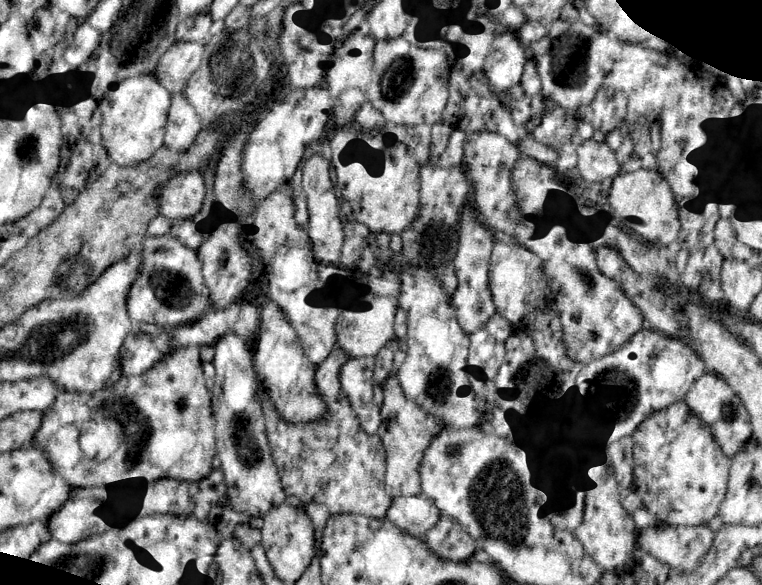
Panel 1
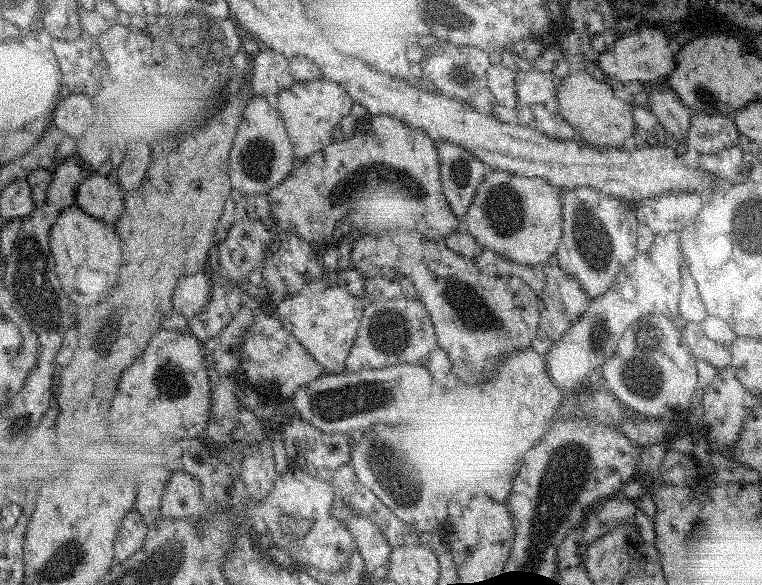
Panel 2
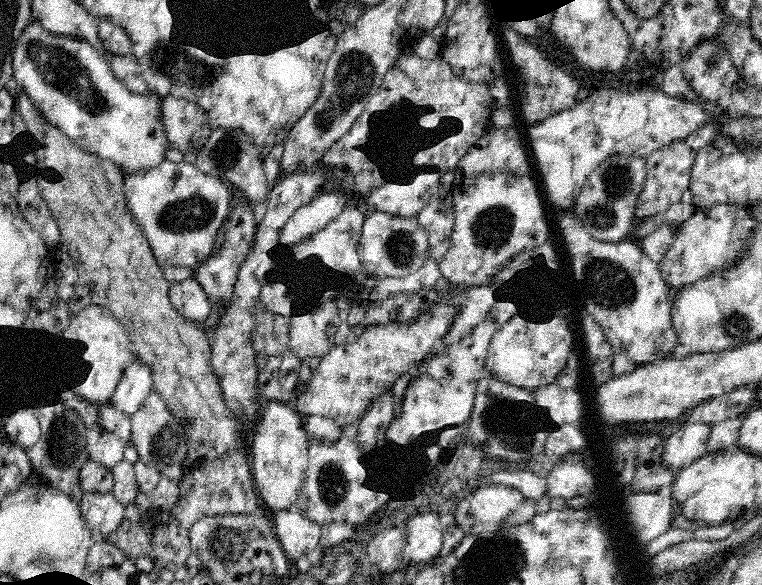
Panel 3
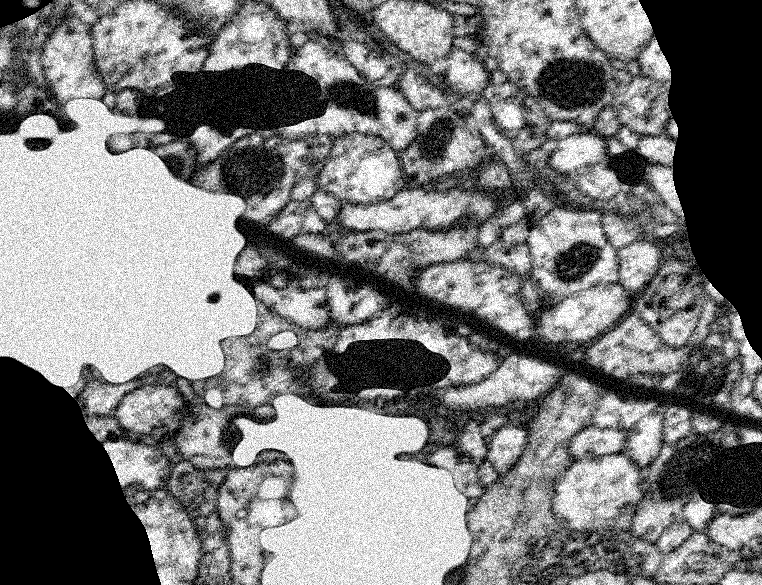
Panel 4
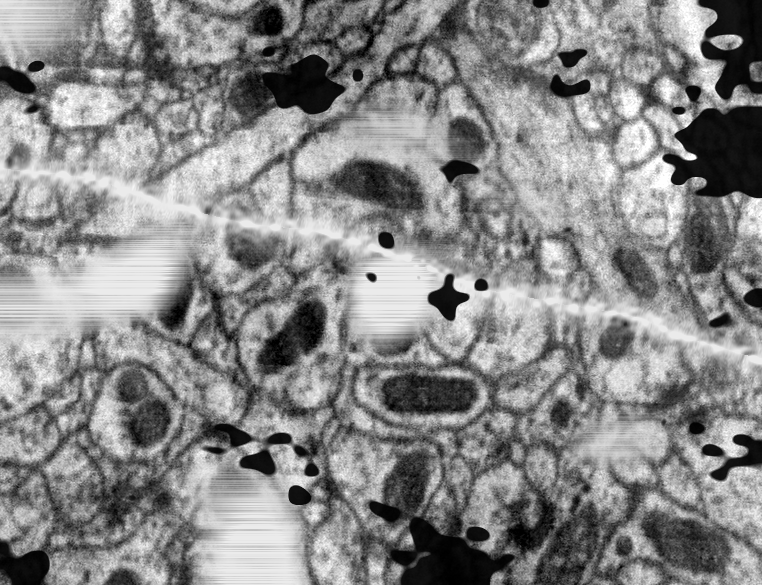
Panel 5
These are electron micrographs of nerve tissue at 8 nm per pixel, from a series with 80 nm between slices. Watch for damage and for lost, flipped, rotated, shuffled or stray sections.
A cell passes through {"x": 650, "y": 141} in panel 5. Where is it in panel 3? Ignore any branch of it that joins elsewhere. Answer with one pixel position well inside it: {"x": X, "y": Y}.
{"x": 136, "y": 380}

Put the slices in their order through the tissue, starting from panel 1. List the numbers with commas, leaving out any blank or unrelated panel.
1, 4, 3, 2, 5

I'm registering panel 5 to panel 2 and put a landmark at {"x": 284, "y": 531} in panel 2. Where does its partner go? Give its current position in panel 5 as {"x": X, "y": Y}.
{"x": 529, "y": 512}

